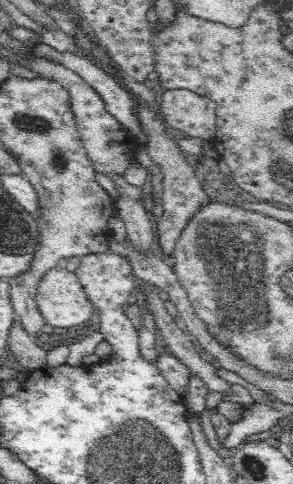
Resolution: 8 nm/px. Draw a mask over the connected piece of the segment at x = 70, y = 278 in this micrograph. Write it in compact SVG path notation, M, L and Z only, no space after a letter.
M64 266L50 268L38 282L35 291L37 308L43 315L46 323L53 328L70 328L73 325L80 326L94 315L94 304L86 295L86 290L75 272L66 270Z

